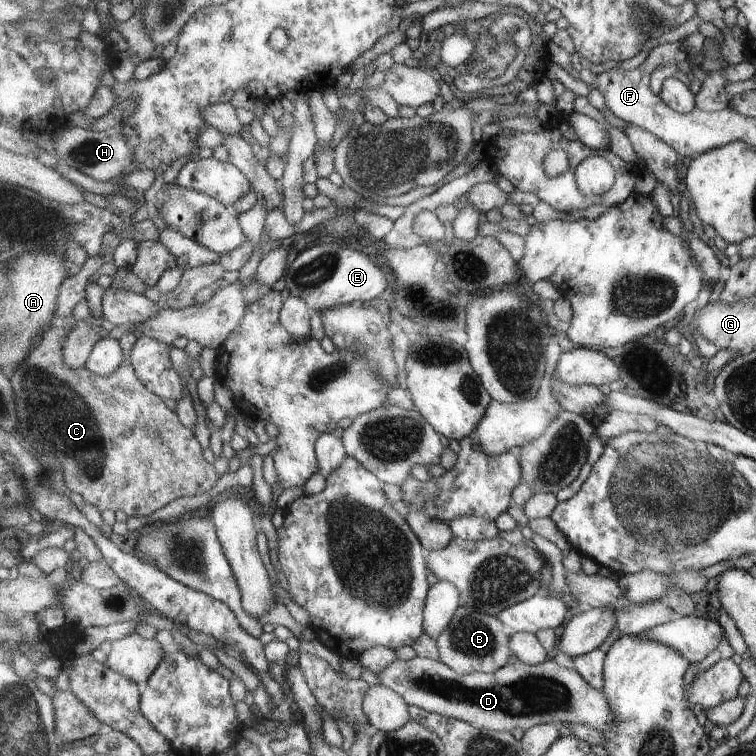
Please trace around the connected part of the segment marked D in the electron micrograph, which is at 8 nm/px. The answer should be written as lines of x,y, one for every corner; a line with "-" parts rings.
417,656
410,660
395,660
378,676
383,685
392,688
399,696
404,697
409,706
418,706
427,712
440,714
447,718
456,718
473,724
477,728
492,731
511,731
515,728
527,731
539,725
551,723
558,725
564,722
565,724
582,724
606,733
617,722
617,714
613,712
604,692
593,688
593,685
589,684
580,672
559,666
551,657
538,665
523,664
518,660
515,664
508,664
493,673
461,674
441,659
433,660

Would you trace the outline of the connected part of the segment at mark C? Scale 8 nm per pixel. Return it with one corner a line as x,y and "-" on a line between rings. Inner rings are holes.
83,268
65,278
53,326
44,332
42,341
27,358
10,371
19,414
19,439
37,455
63,470
65,484
79,502
95,506
101,512
122,510
128,517
149,516
174,500
209,492
220,477
215,466
205,460
203,446
197,442
193,430
185,428
177,412
171,411
165,400
153,394
137,376
131,361
131,352
139,337
135,332
128,332
120,338
125,364
109,376
97,375
86,367
75,370
65,362
64,344
75,322
73,310
85,300
85,288
91,275
93,272
89,268

